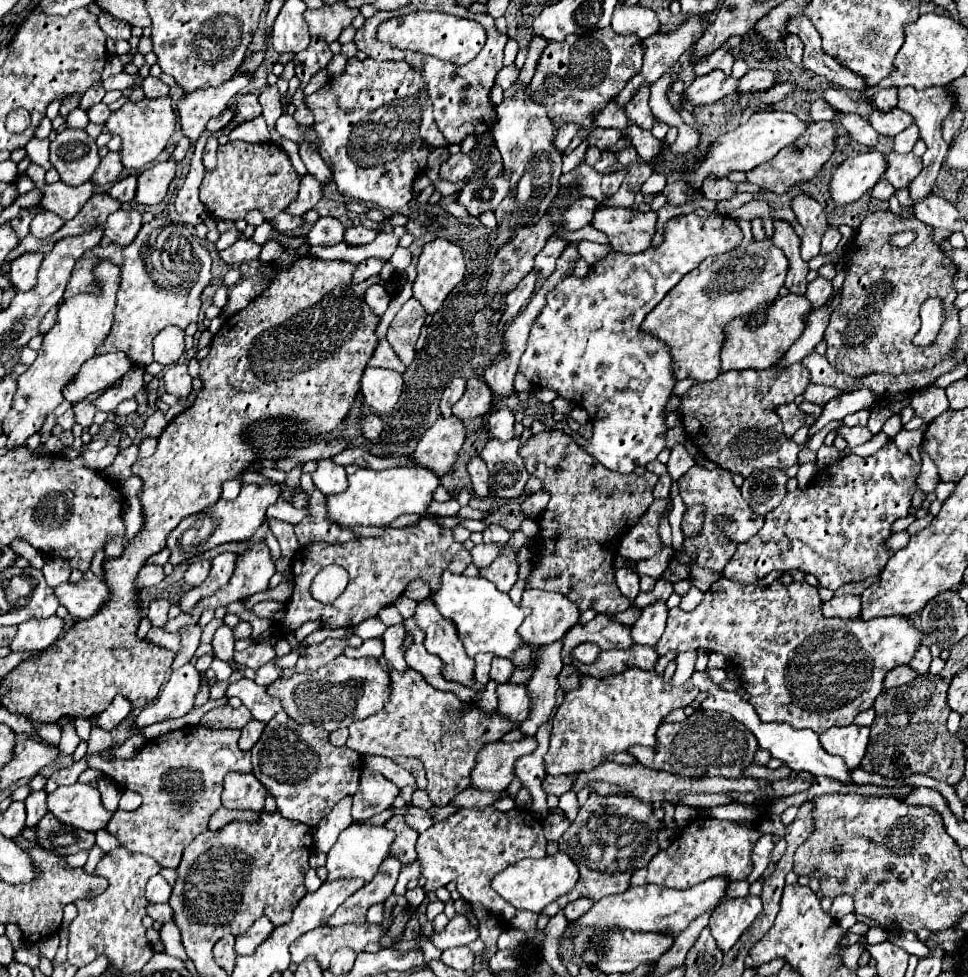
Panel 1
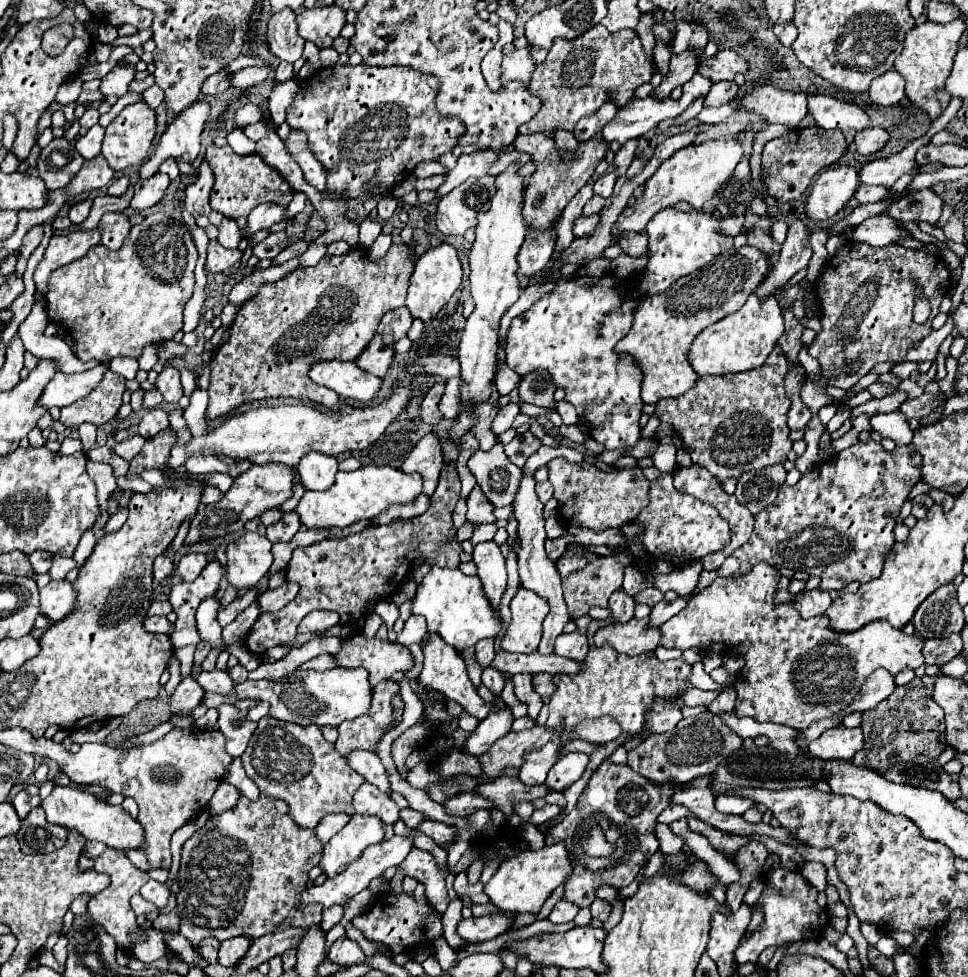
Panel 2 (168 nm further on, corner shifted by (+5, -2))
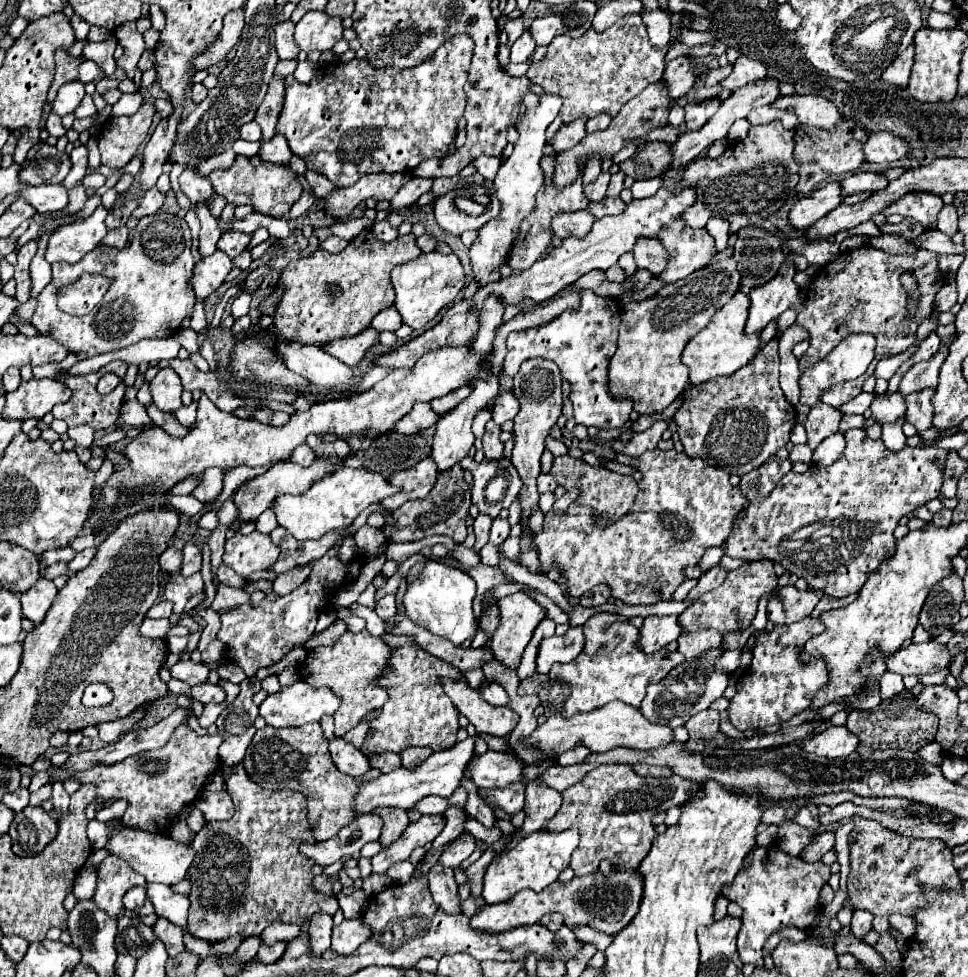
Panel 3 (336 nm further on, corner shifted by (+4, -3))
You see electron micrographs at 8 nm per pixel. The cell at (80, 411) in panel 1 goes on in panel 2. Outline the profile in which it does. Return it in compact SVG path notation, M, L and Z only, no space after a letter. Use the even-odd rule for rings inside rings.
M108 370L98 388L94 388L86 398L60 410L60 422L68 428L76 428L82 422L90 422L94 426L110 422L122 406L122 394L126 390L124 382L126 380L120 374Z

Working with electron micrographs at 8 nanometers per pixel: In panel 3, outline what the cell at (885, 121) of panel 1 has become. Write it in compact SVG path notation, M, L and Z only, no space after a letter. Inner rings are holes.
M795 93L789 97L779 97L773 105L779 109L795 107L795 113L801 125L813 125L825 131L833 131L841 121L841 113L837 105L821 95L797 95Z

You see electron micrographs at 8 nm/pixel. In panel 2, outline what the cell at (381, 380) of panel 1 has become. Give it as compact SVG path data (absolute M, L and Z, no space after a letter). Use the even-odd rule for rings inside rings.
M326 360L318 362L310 368L308 376L326 388L332 388L342 398L354 398L364 404L372 404L378 390L380 390L380 378L360 370L354 362L342 362L342 360Z

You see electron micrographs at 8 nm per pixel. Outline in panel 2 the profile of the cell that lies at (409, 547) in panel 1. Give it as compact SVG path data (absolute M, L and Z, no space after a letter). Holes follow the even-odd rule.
M444 470L436 492L430 498L430 506L422 516L410 520L394 520L386 526L368 526L358 534L350 534L342 540L324 540L292 552L292 564L288 562L286 576L298 580L300 592L278 612L262 612L244 638L246 648L252 654L264 654L272 646L290 644L296 636L300 620L314 610L334 610L340 614L342 624L354 624L366 616L368 602L390 598L406 580L410 566L416 558L424 556L430 566L458 568L462 546L456 540L456 528L452 524L452 512L460 500L460 478L456 470Z

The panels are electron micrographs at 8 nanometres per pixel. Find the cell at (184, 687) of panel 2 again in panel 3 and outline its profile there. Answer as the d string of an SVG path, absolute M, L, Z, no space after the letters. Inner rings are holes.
M205 683L205 685L195 685L191 687L191 699L207 705L207 703L221 703L225 699L225 693L221 691L219 685L211 685L211 683Z

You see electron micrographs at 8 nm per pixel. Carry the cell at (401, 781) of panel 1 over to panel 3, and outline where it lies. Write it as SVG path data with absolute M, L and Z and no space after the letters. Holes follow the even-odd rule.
M335 737L329 743L329 751L331 751L331 757L333 757L337 769L345 775L363 777L367 771L371 771L369 759L365 757L365 753L361 749L357 749L355 745L345 743L341 737Z

